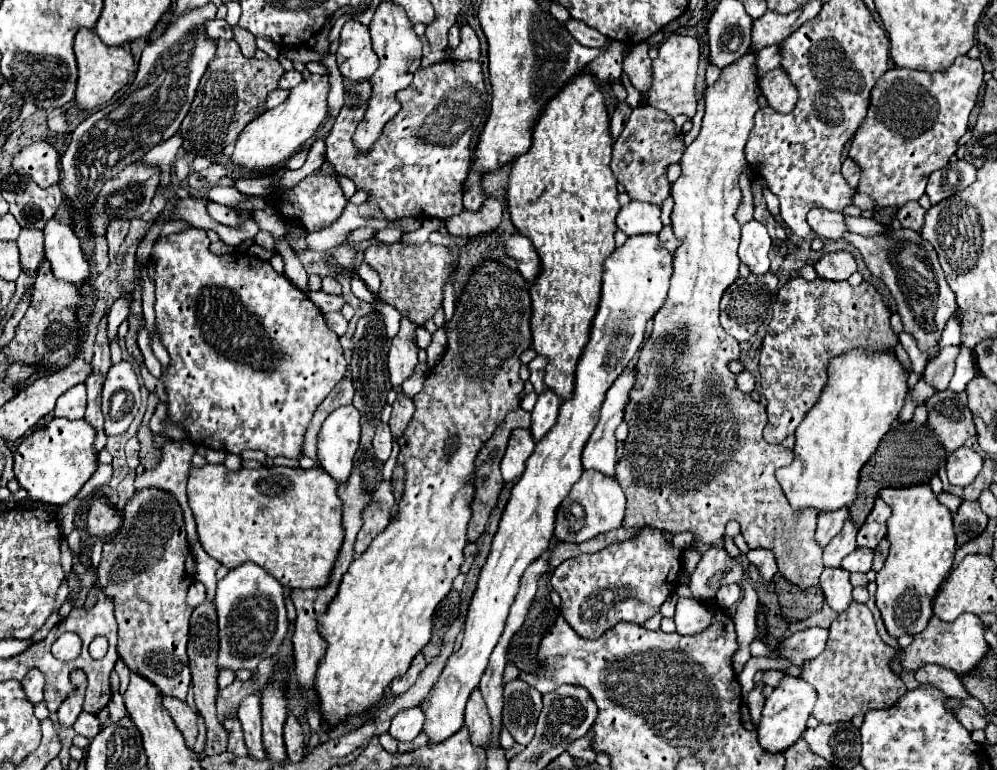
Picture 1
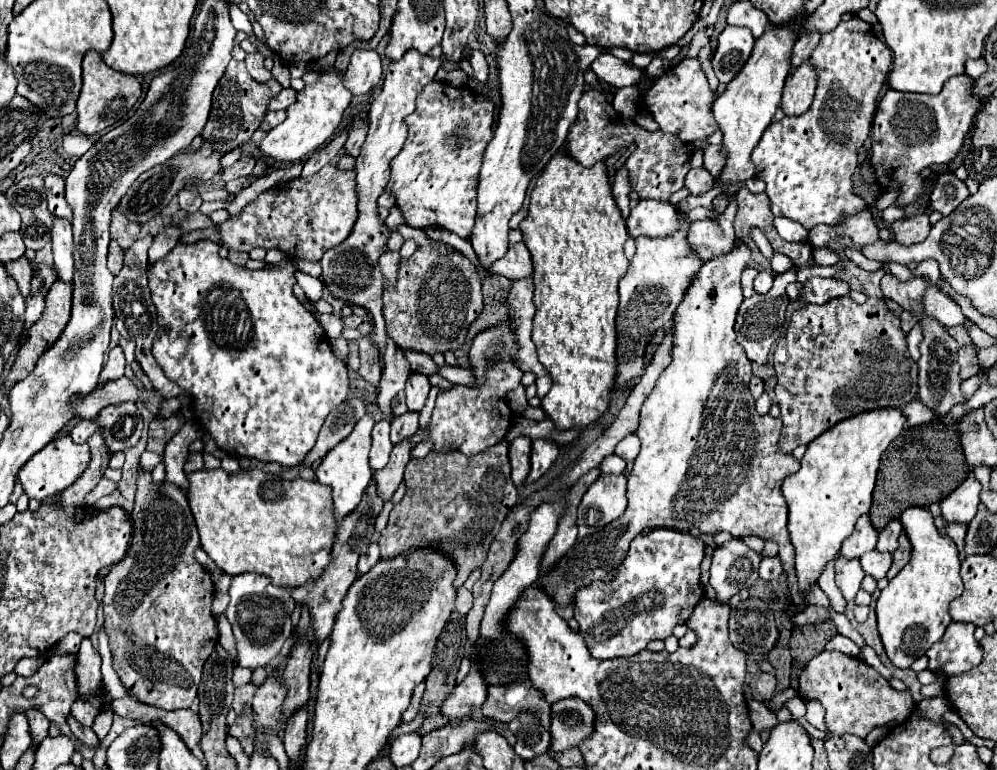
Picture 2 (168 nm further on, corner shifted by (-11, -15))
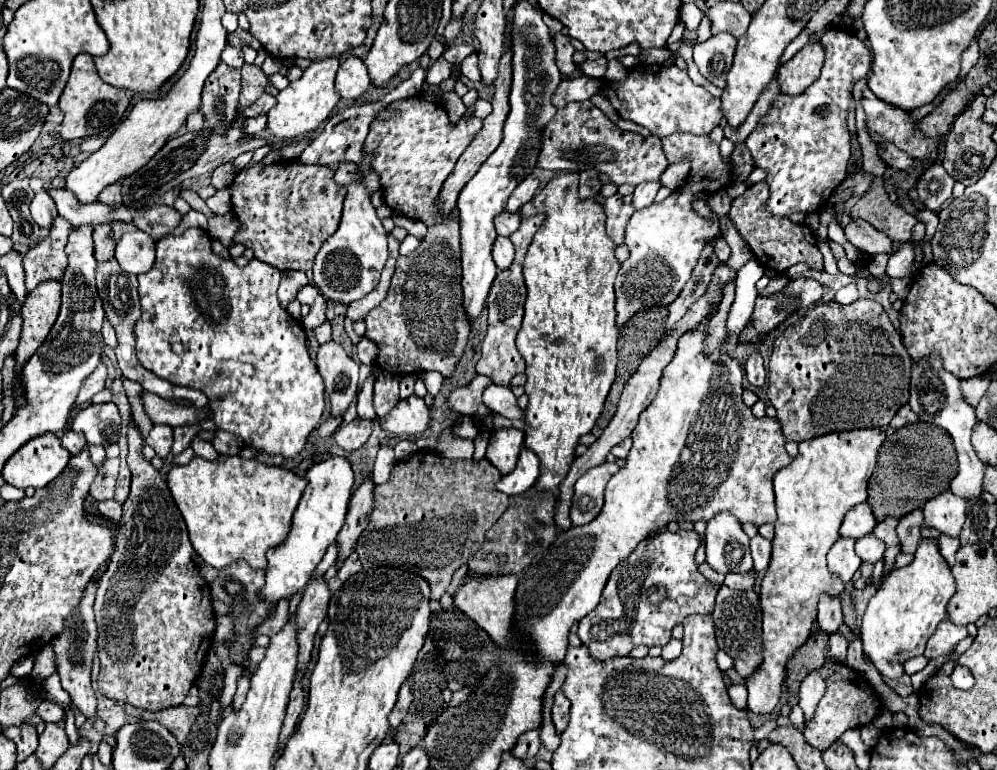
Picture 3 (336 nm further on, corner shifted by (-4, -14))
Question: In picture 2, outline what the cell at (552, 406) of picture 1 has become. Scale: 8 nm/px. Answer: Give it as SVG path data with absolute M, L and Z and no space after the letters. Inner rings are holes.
M535 439L533 447L531 447L531 471L529 471L527 479L525 479L525 485L537 481L553 465L557 455L559 455L559 449L557 449L557 445L553 441Z

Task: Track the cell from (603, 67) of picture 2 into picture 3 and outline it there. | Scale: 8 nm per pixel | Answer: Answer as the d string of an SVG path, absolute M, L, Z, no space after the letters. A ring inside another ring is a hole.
M600 56L600 58L596 58L596 60L586 60L586 62L580 66L580 70L582 70L586 76L590 76L590 78L604 78L606 68L608 68L606 56Z

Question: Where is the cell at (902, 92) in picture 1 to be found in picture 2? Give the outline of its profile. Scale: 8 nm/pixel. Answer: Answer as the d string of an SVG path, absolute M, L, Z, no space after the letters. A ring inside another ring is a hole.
M959 75L959 77L951 77L943 85L943 91L939 95L899 93L899 91L887 89L885 95L879 99L877 111L873 117L873 133L871 133L873 157L871 157L871 163L873 163L875 175L877 175L879 183L883 185L883 189L887 189L887 191L899 189L901 191L901 195L897 199L899 205L905 207L913 199L925 195L925 181L919 177L921 169L925 169L933 163L945 163L947 165L963 147L963 141L973 127L975 113L981 109L981 101L975 99L975 95L971 95L971 85L973 85L973 81L967 75Z

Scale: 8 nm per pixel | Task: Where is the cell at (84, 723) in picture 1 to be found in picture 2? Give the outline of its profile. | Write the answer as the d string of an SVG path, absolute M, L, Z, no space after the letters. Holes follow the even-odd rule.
M69 719L67 723L69 723L69 727L71 727L75 739L79 739L81 743L85 743L87 747L97 747L97 745L99 745L99 739L97 739L97 735L93 733L91 727L83 727L83 725L79 725L75 719Z

